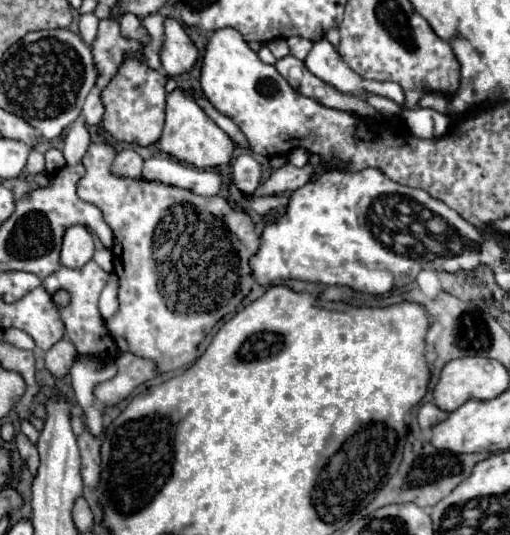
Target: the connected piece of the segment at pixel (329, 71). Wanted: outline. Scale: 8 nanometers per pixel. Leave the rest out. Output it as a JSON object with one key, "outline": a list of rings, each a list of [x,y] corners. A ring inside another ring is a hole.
{"outline":[[[319,39],[313,43],[313,49],[305,59],[305,67],[319,79],[337,87],[339,91],[353,93],[357,97],[363,97],[367,91],[375,95],[405,97],[399,83],[391,83],[391,81],[379,83],[379,81],[361,79],[353,69],[347,67],[347,63],[339,57],[337,49],[327,39]]]}

